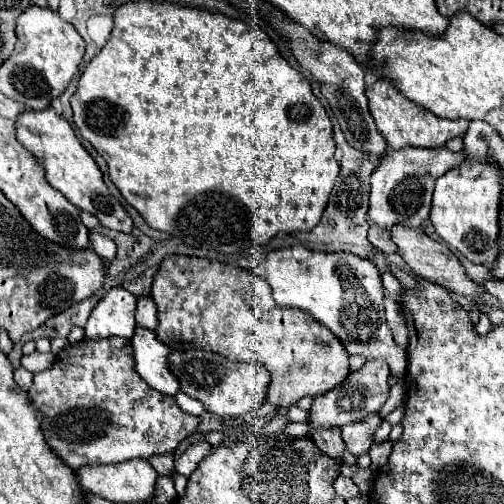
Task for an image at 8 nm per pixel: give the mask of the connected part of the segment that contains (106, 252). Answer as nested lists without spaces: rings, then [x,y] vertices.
[[[91,232],[89,234],[89,240],[91,240],[91,248],[101,256],[101,258],[115,258],[115,244],[103,236],[103,234],[97,234],[97,232]]]

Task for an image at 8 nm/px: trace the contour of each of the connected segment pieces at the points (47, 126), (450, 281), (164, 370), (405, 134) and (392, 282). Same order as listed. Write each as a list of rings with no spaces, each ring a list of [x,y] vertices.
[[[53,108],[43,112],[29,110],[19,116],[15,126],[17,140],[41,162],[41,166],[45,166],[45,178],[53,188],[57,188],[71,204],[75,202],[77,208],[93,212],[103,226],[119,232],[131,232],[133,228],[131,216],[121,206],[121,202],[111,196],[109,188],[103,182],[103,172],[99,170],[93,156],[83,148],[71,124],[63,116],[59,116]]]
[[[395,226],[391,230],[391,236],[393,236],[393,242],[399,248],[399,254],[403,256],[403,260],[409,264],[409,268],[415,274],[419,274],[419,276],[423,276],[423,278],[427,278],[427,280],[431,280],[431,282],[435,282],[435,284],[439,284],[439,286],[443,286],[443,288],[459,294],[459,296],[465,296],[465,298],[469,298],[473,302],[481,302],[483,300],[485,288],[479,282],[473,282],[467,276],[467,272],[461,266],[459,258],[445,244],[431,240],[421,230],[409,230],[409,228],[403,228],[403,226]]]
[[[137,326],[133,348],[135,370],[151,388],[169,396],[181,392],[181,386],[177,386],[177,378],[173,378],[173,370],[169,370],[169,362],[165,362],[165,358],[169,358],[169,346],[159,342],[155,332]]]
[[[373,82],[367,86],[367,98],[369,98],[369,110],[375,118],[377,130],[383,134],[387,144],[393,150],[401,150],[405,146],[417,146],[417,148],[437,148],[445,146],[451,138],[465,136],[469,122],[467,120],[443,120],[427,112],[425,108],[417,106],[409,98],[405,98],[391,82]]]
[[[389,271],[382,275],[382,285],[389,292],[390,298],[400,306],[403,304],[403,287],[399,280]]]

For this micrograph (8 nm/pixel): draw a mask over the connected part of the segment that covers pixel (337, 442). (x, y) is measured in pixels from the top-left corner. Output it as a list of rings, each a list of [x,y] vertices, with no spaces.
[[[329,428],[329,430],[317,430],[313,432],[313,442],[319,446],[323,454],[329,454],[333,460],[341,460],[345,452],[345,444],[341,438],[339,428]]]

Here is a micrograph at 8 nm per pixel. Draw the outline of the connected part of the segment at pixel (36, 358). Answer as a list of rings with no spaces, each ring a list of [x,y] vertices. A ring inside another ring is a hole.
[[[33,352],[33,354],[29,354],[29,356],[23,356],[21,358],[21,364],[29,370],[29,372],[41,372],[41,370],[47,370],[51,364],[53,364],[53,360],[55,360],[55,356],[51,354],[51,352],[47,352],[47,354],[41,354],[41,352]]]

